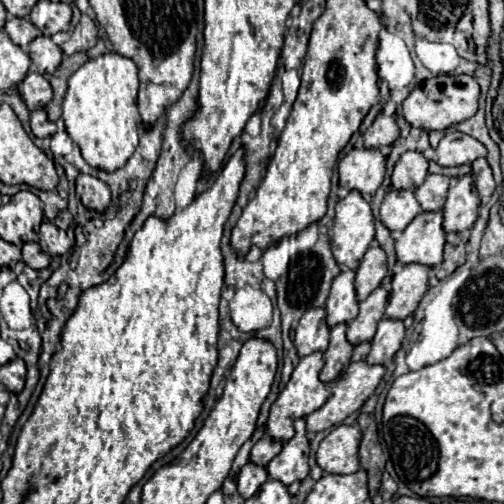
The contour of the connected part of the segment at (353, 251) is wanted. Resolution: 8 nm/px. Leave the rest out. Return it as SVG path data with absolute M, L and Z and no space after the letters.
M352 190L348 192L346 198L338 200L336 204L336 216L334 216L334 228L332 228L334 260L340 266L346 266L348 270L356 270L372 240L374 240L374 218L372 218L370 204L356 190Z

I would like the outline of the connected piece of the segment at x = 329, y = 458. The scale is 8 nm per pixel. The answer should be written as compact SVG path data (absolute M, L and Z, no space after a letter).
M340 424L336 426L318 446L316 460L318 466L328 474L354 474L360 470L358 460L358 444L360 444L360 428Z

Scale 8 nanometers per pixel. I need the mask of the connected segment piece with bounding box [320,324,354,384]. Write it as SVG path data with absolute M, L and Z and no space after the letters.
M346 324L334 326L330 330L330 346L324 352L324 368L320 372L320 380L324 384L336 380L336 376L340 376L340 372L344 372L344 368L348 368L352 350L354 350L354 346L346 340Z

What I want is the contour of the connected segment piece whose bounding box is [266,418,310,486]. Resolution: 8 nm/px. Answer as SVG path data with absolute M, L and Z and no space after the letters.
M296 420L294 422L296 434L292 440L284 442L282 452L266 466L268 476L272 480L282 482L284 486L290 486L292 482L300 482L308 476L310 468L308 468L308 454L310 454L310 446L306 440L306 424L304 420Z

